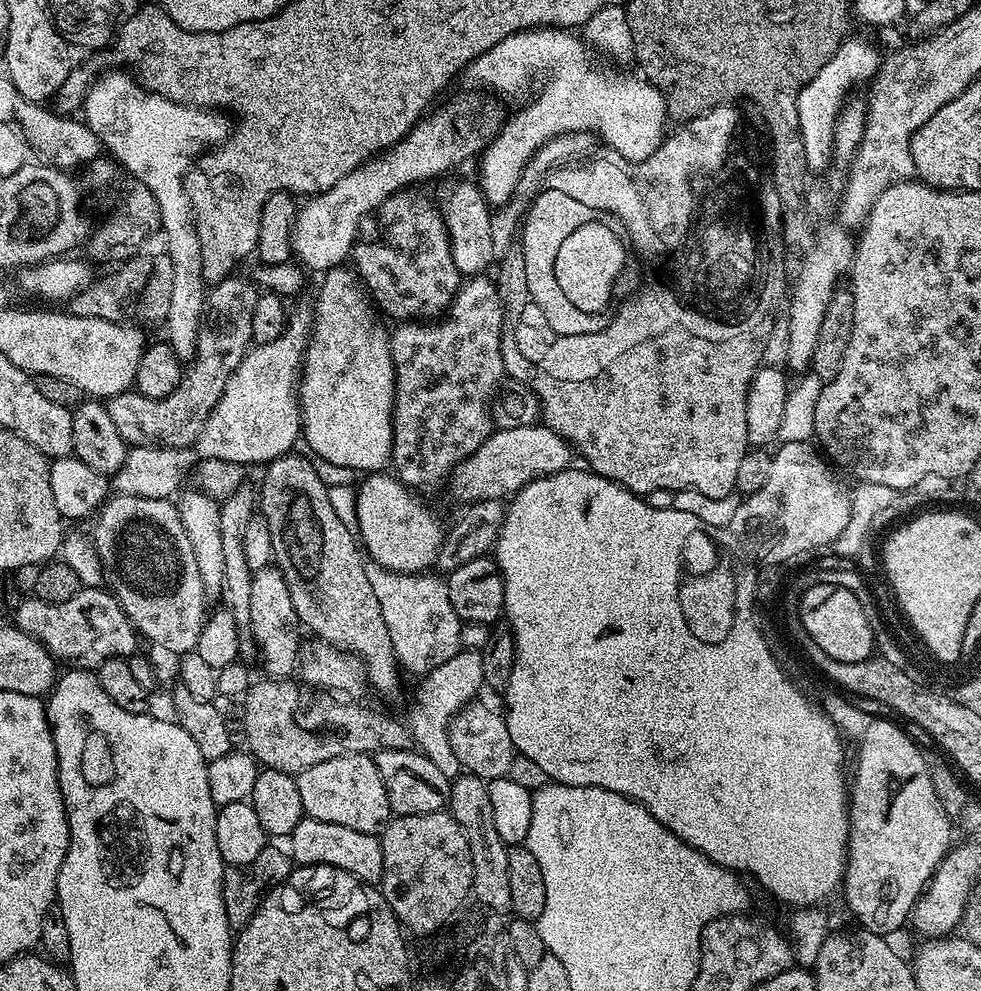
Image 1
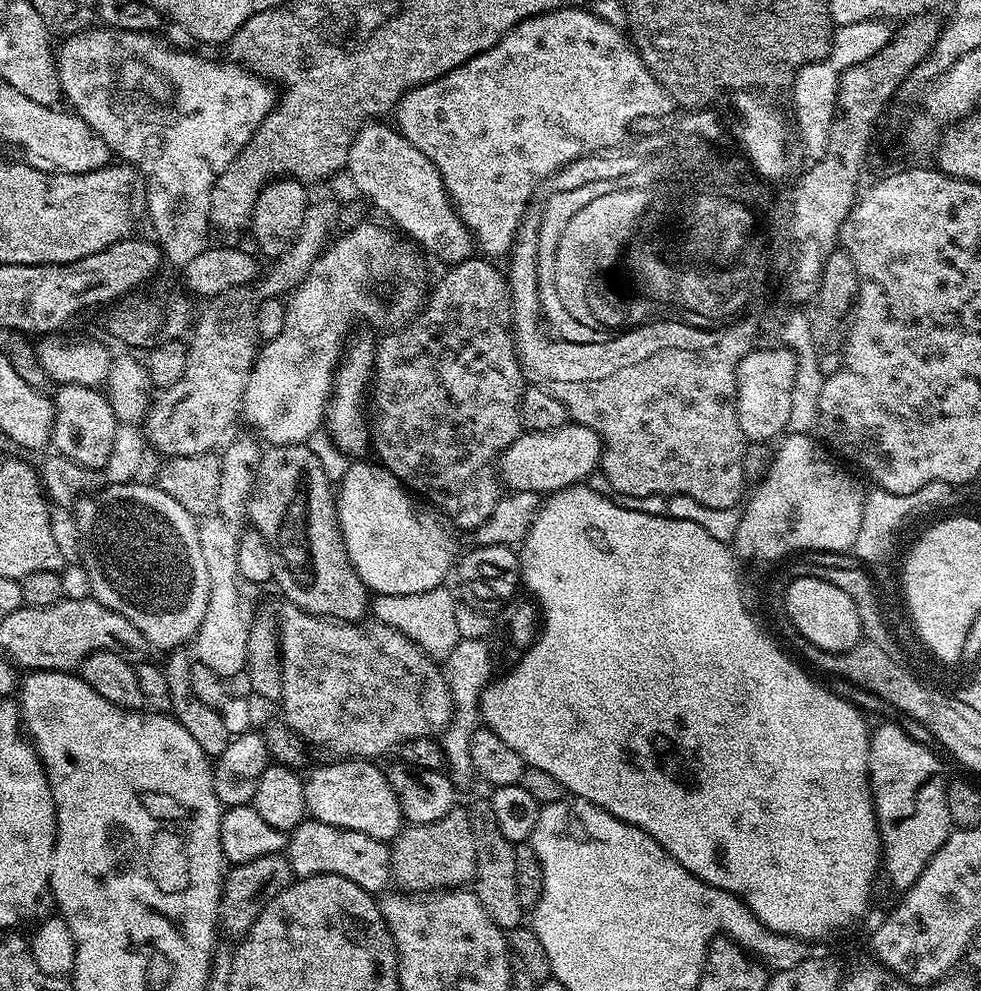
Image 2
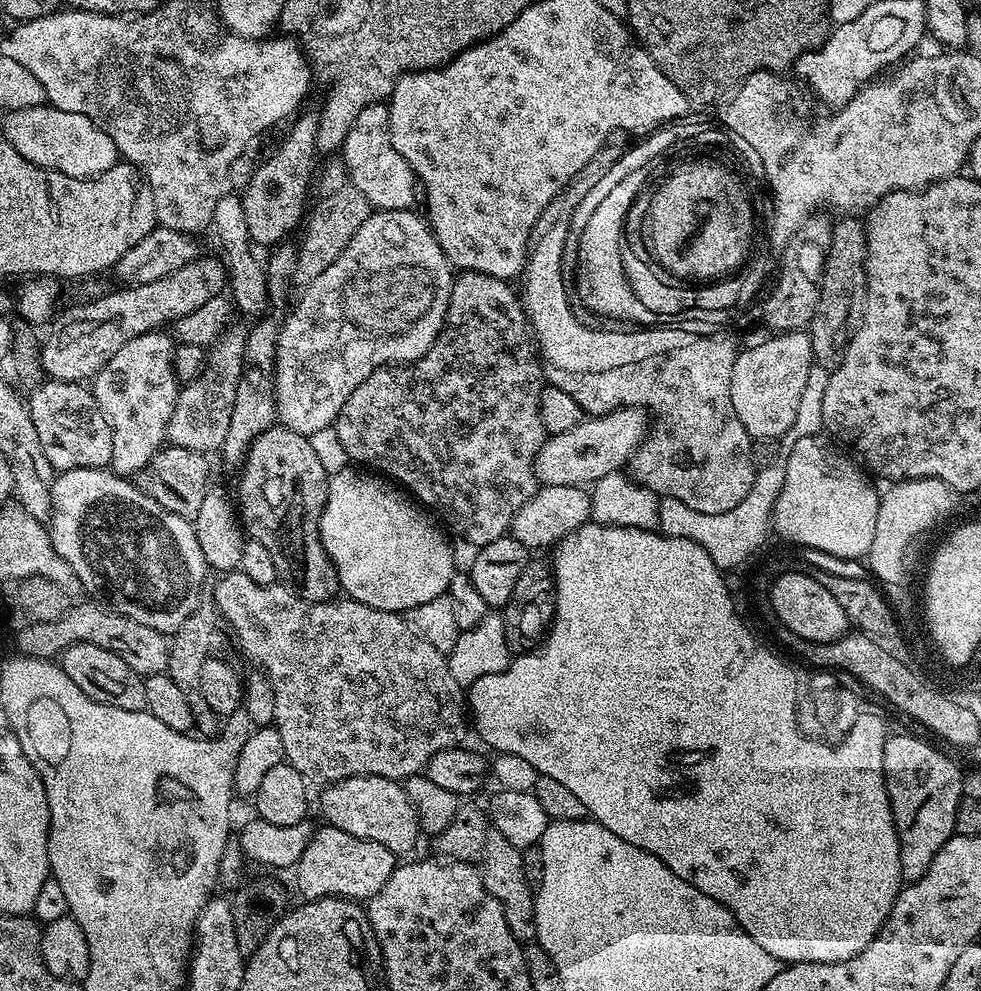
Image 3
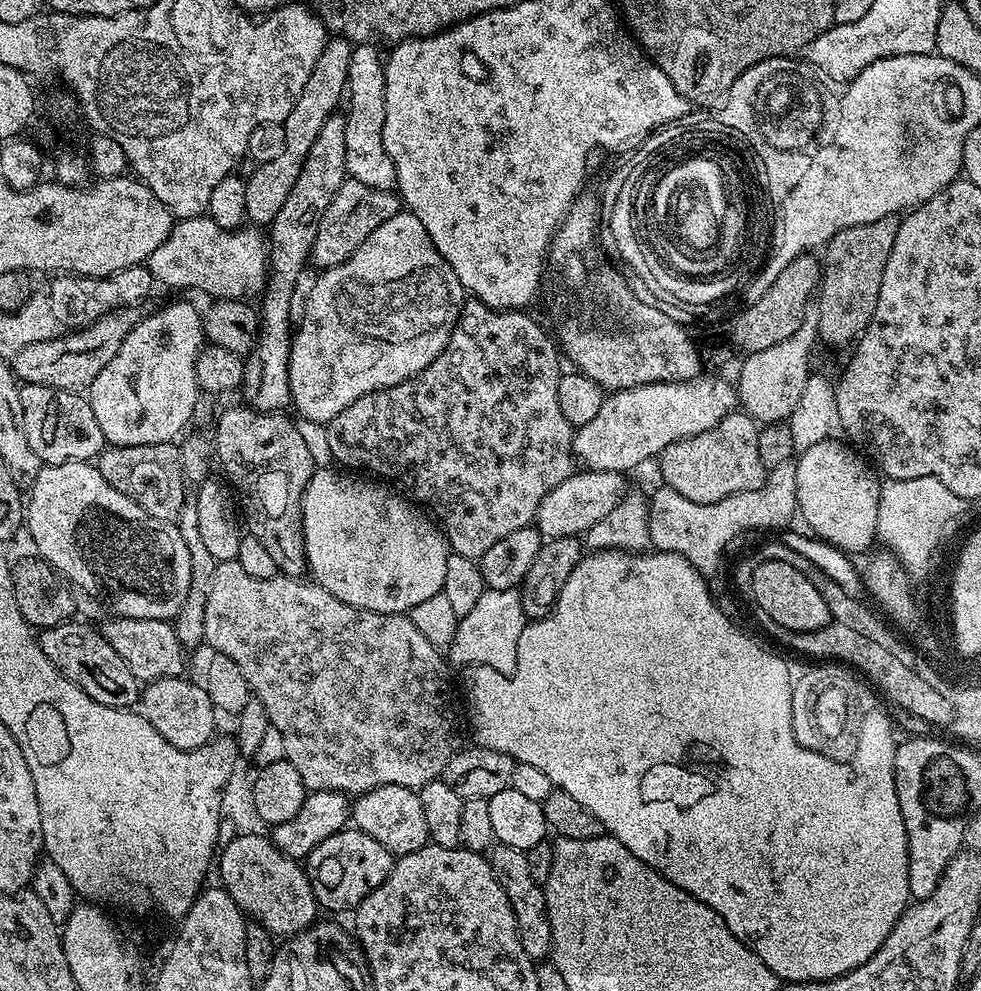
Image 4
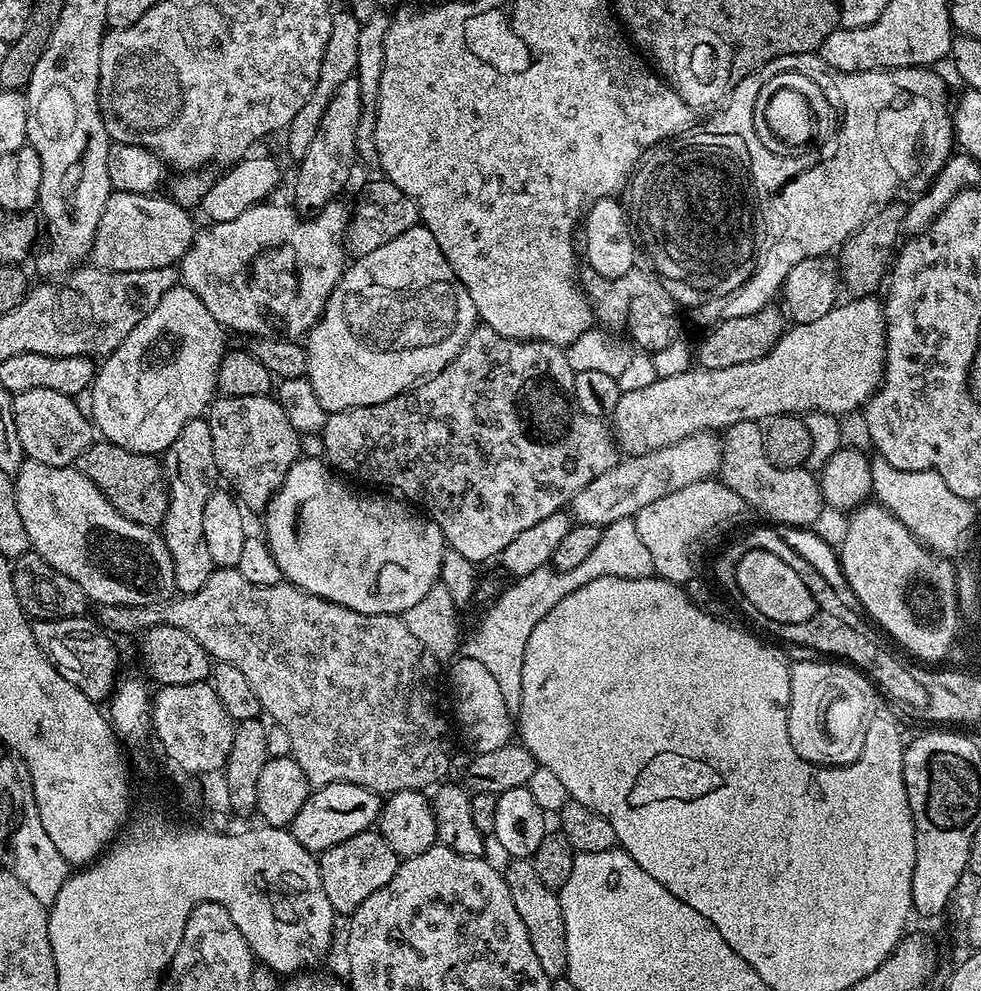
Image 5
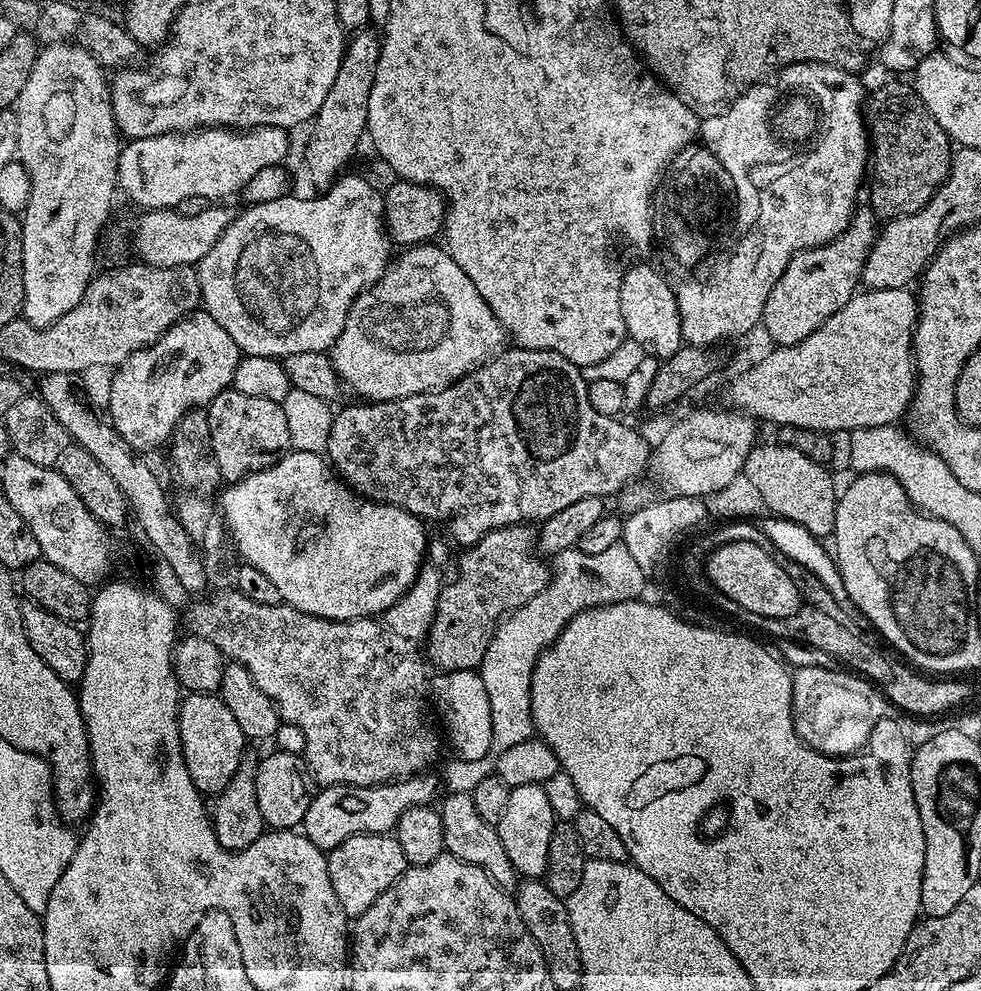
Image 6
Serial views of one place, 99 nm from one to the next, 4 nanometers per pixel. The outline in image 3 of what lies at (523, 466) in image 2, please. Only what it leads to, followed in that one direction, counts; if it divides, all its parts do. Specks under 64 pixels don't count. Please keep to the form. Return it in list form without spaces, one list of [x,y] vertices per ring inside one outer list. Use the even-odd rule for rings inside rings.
[[[619,408],[606,416],[585,418],[566,434],[549,435],[536,455],[536,479],[541,485],[592,486],[631,461],[650,431],[650,416],[643,408]]]

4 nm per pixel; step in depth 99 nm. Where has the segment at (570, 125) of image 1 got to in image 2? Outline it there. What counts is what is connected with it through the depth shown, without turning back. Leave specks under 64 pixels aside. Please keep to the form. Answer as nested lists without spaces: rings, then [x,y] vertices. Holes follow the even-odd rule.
[[[587,7],[559,8],[546,14],[531,16],[516,24],[502,37],[490,50],[470,58],[462,66],[450,70],[442,78],[432,80],[428,84],[419,84],[417,88],[410,89],[401,98],[394,109],[395,127],[414,146],[418,148],[441,172],[444,188],[448,197],[460,216],[461,222],[472,234],[475,247],[480,248],[485,257],[497,258],[503,254],[511,253],[516,234],[520,230],[520,222],[524,219],[528,205],[533,203],[538,189],[544,181],[555,176],[561,168],[573,164],[575,160],[583,160],[602,151],[604,147],[614,147],[618,144],[620,135],[631,124],[639,120],[652,120],[655,116],[664,116],[674,108],[672,96],[656,80],[656,75],[648,69],[644,59],[636,51],[631,39],[617,25],[606,22],[600,16],[594,15]]]

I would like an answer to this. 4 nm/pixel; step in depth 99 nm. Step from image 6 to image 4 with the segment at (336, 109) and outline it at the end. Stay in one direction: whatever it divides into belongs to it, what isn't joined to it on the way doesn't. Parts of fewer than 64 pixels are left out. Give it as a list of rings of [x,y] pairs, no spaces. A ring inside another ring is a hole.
[[[333,114],[330,118],[326,118],[322,131],[318,133],[318,138],[314,138],[314,146],[310,146],[310,154],[306,154],[306,162],[302,162],[298,182],[294,182],[286,203],[282,205],[282,210],[278,210],[278,218],[272,220],[270,225],[272,233],[269,231],[266,236],[270,247],[268,250],[268,278],[264,285],[262,299],[259,301],[261,304],[258,304],[260,337],[256,339],[256,345],[245,359],[242,385],[243,403],[253,412],[284,412],[291,405],[290,348],[294,335],[294,320],[291,320],[292,299],[296,296],[296,283],[299,282],[300,275],[304,272],[304,263],[307,265],[312,255],[312,247],[317,237],[318,226],[321,225],[322,216],[347,176],[346,120],[343,115]]]

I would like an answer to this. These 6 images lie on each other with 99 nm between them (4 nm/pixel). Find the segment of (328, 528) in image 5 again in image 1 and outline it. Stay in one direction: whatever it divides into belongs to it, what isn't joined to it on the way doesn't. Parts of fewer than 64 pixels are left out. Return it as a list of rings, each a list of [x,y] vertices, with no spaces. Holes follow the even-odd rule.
[[[368,474],[361,479],[364,481],[356,492],[356,524],[354,523],[359,543],[371,563],[378,564],[389,572],[416,574],[431,569],[444,541],[442,527],[436,521],[435,514],[414,497],[417,495],[393,475],[386,475],[388,476]]]

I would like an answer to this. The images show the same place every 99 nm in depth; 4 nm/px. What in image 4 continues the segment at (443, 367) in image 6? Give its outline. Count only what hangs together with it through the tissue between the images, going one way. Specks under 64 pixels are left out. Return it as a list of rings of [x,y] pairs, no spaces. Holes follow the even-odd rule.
[[[401,210],[388,221],[382,222],[344,264],[325,268],[319,275],[316,285],[308,292],[308,301],[304,304],[304,317],[298,320],[298,327],[292,338],[290,394],[292,395],[291,407],[293,409],[297,408],[306,419],[324,426],[338,414],[342,414],[342,410],[346,410],[346,406],[350,406],[358,398],[383,388],[398,386],[412,376],[417,376],[422,370],[426,370],[426,366],[430,366],[430,362],[434,362],[434,358],[438,358],[438,354],[442,354],[446,342],[450,342],[450,334],[460,317],[466,293],[462,282],[458,282],[458,274],[454,274],[454,270],[450,270],[450,262],[446,262],[446,258],[442,258],[442,254],[438,254],[430,234],[426,234],[426,226],[422,226],[422,222],[418,222],[416,213],[407,210]]]

